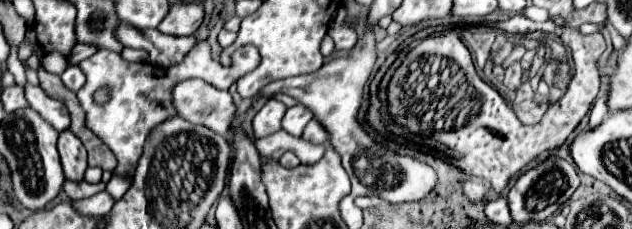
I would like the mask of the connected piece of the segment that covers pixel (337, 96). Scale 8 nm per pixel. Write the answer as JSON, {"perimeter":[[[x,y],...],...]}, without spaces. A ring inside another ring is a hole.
{"perimeter":[[[367,33],[359,41],[359,45],[351,51],[349,57],[335,57],[331,61],[325,61],[321,69],[317,69],[311,75],[305,75],[305,81],[301,81],[295,87],[293,87],[293,79],[281,79],[281,81],[271,83],[267,89],[291,95],[295,101],[299,101],[301,105],[305,105],[313,113],[313,119],[319,121],[321,127],[327,131],[329,145],[333,145],[333,149],[337,149],[337,153],[341,155],[343,167],[345,167],[345,171],[351,177],[351,185],[353,185],[353,195],[355,197],[357,195],[377,195],[377,197],[381,197],[383,201],[389,201],[389,203],[417,201],[417,199],[425,197],[435,187],[435,183],[437,183],[435,171],[429,165],[425,165],[425,163],[419,163],[419,161],[413,161],[413,159],[407,159],[407,157],[397,157],[397,153],[383,149],[367,133],[363,133],[363,127],[355,119],[357,109],[359,109],[359,105],[363,101],[363,87],[365,87],[365,83],[367,83],[367,79],[371,75],[373,63],[375,63],[375,39],[373,39],[371,33]]]}

